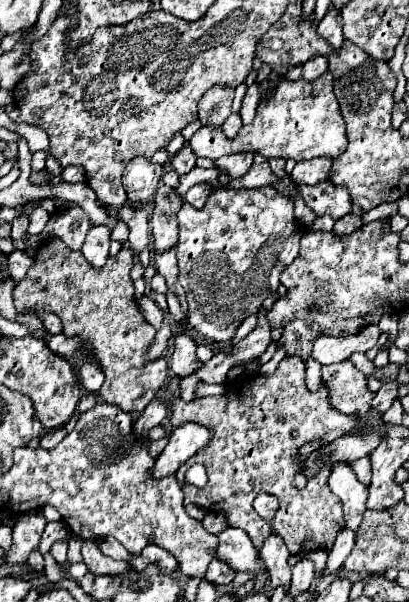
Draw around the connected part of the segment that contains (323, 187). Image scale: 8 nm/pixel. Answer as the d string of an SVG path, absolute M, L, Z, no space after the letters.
M322 182L322 184L314 184L314 186L300 184L298 188L302 192L304 202L318 216L328 214L334 220L340 220L352 212L352 198L350 198L348 190L342 186L334 186L332 182Z

